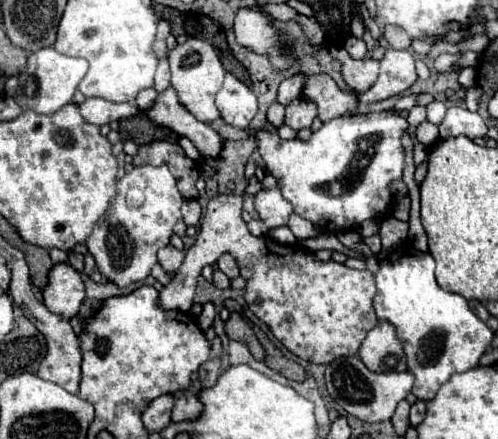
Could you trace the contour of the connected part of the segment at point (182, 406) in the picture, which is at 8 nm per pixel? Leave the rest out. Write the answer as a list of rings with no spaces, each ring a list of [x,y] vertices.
[[[184,394],[182,398],[176,400],[172,408],[172,422],[182,422],[182,420],[196,420],[202,412],[202,404],[194,394]]]

